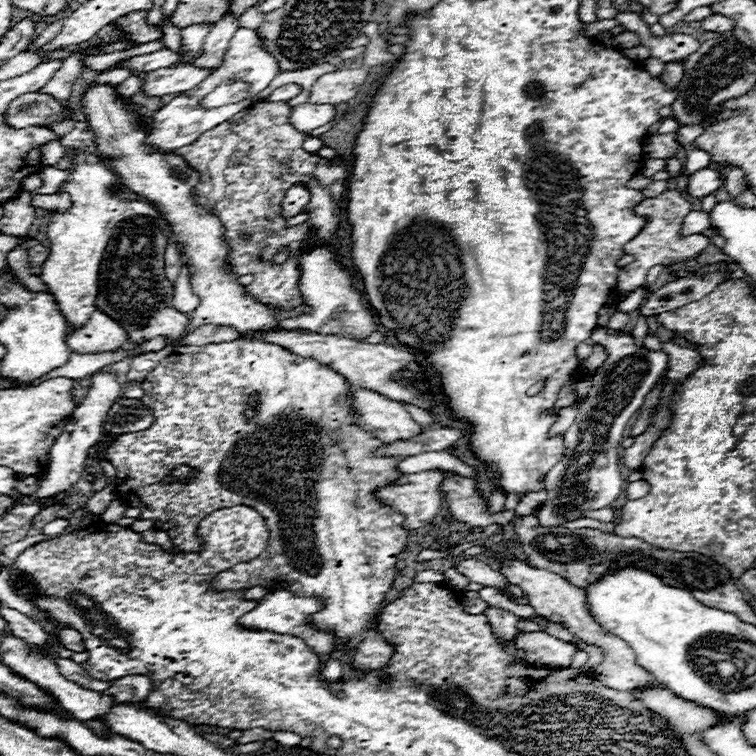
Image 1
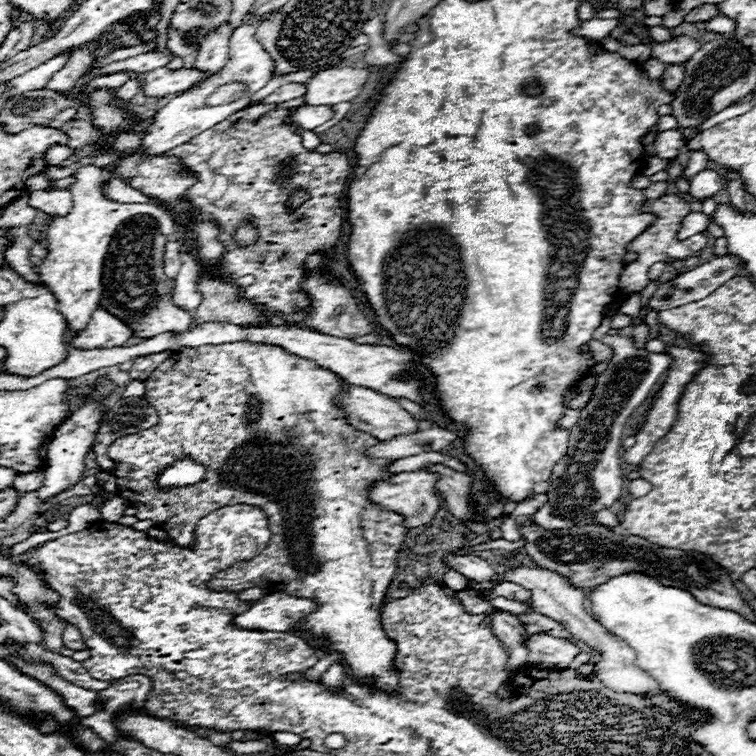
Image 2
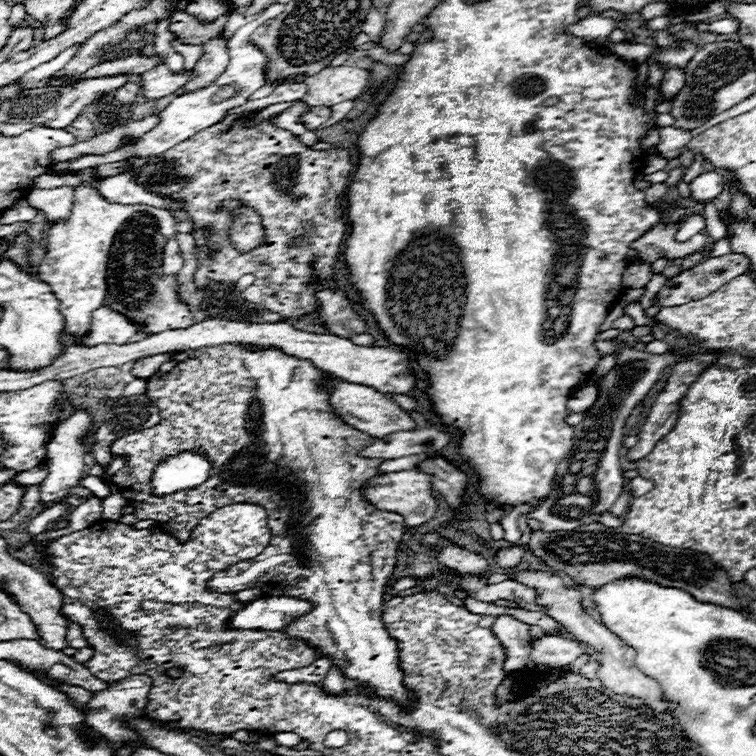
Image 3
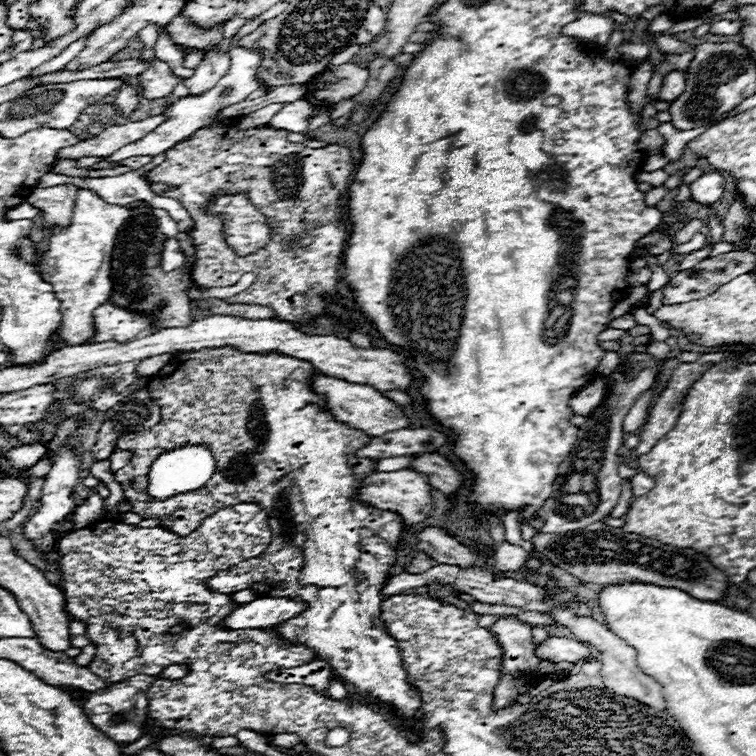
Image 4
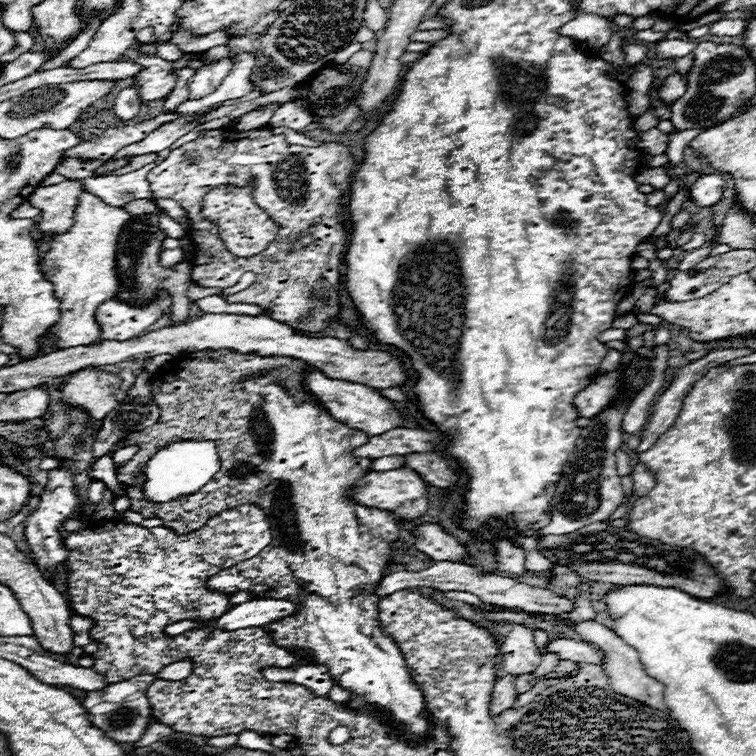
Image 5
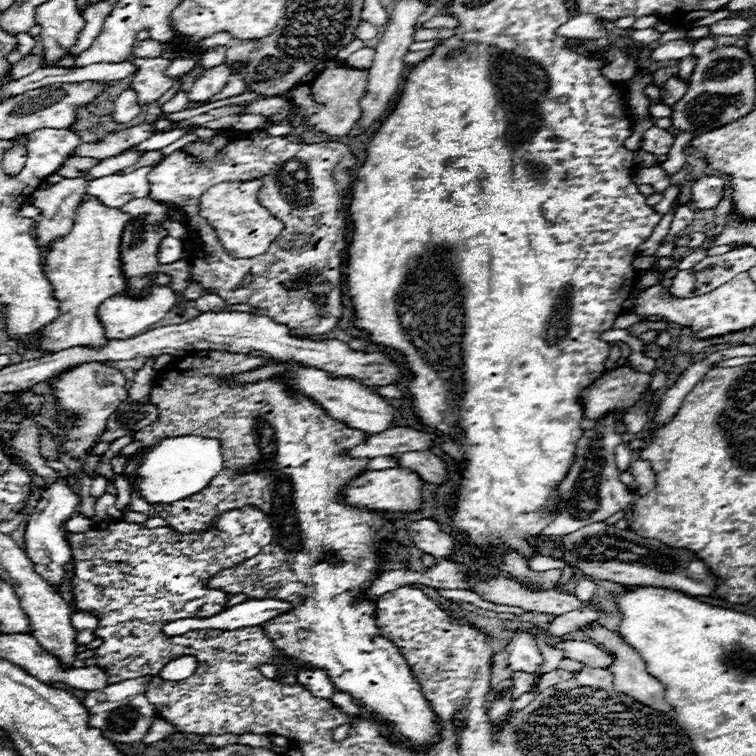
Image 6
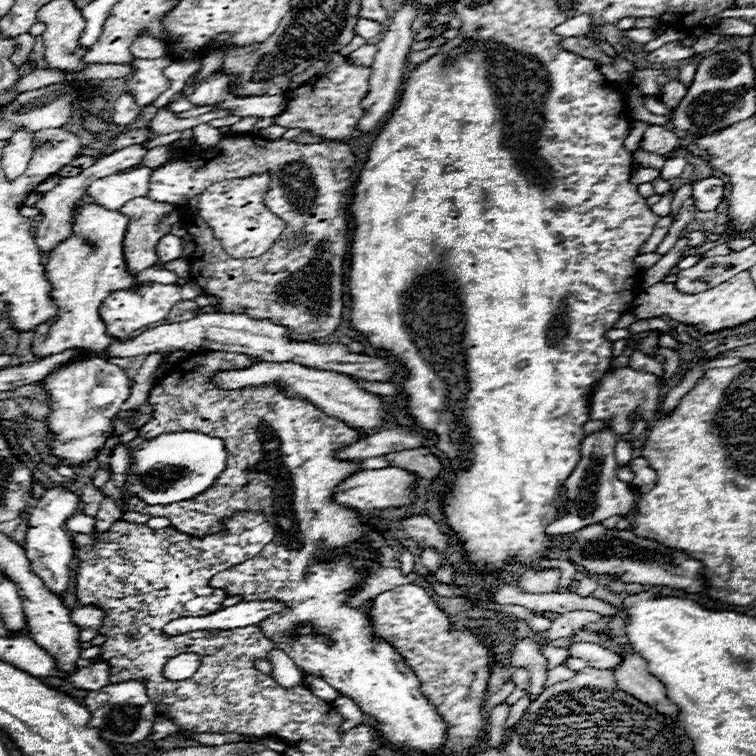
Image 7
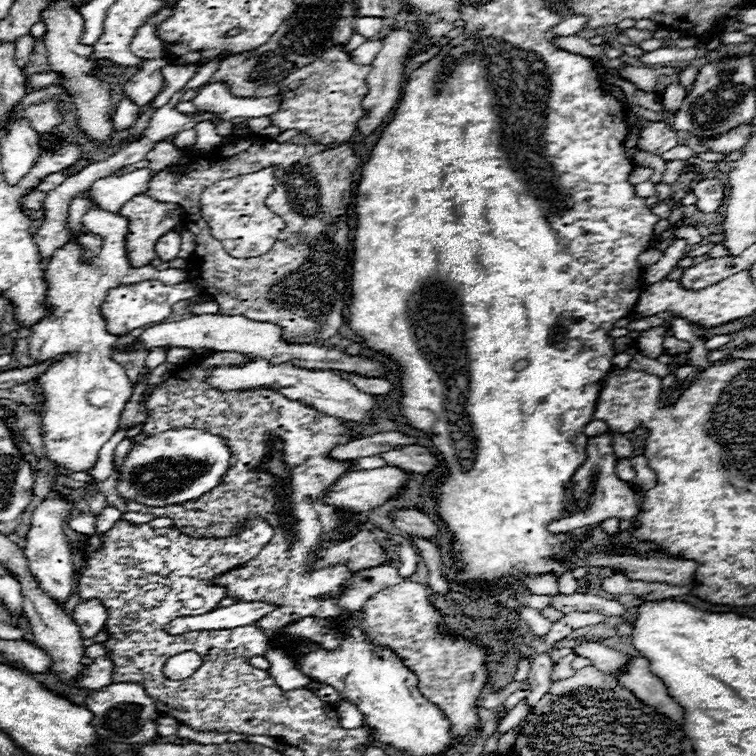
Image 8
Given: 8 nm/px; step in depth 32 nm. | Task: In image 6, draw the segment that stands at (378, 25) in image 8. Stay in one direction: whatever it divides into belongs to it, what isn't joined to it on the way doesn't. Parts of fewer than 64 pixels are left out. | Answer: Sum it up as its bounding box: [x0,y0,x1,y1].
[356,20,380,40]

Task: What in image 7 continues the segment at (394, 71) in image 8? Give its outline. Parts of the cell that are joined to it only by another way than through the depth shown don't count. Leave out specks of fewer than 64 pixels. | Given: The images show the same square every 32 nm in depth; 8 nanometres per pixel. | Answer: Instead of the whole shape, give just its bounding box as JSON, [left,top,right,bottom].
[358,2,418,134]

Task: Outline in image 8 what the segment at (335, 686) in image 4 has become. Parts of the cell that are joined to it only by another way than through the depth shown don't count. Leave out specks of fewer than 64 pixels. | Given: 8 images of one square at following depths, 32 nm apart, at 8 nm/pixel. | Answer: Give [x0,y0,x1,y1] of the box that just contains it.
[336,700,364,730]

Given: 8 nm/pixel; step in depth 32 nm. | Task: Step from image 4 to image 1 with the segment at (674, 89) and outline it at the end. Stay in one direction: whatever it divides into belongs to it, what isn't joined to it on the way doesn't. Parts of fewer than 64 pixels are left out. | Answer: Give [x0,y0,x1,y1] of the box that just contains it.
[660,62,682,88]

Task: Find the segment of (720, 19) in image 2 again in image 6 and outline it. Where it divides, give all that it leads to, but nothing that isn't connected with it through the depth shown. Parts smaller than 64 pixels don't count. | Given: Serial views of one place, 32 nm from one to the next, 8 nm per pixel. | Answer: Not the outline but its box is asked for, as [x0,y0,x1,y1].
[710,18,750,36]

